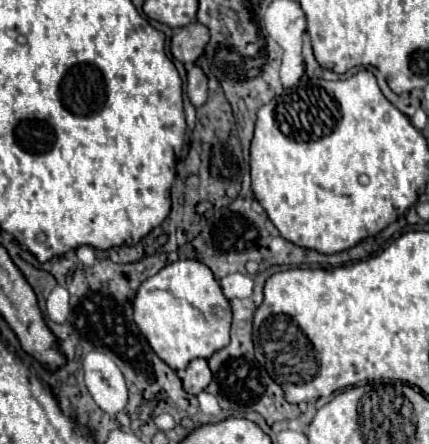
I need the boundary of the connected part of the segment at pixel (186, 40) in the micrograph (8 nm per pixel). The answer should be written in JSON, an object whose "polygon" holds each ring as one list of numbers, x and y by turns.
{"polygon":[[201,23,177,29,171,39,171,53,181,63,193,63,209,43,209,29]]}

